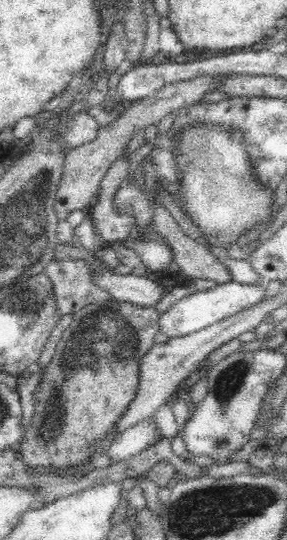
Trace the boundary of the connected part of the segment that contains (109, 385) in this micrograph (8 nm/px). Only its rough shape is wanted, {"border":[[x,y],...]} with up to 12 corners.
{"border":[[88,303],[16,448],[66,470],[108,451],[160,312]]}

